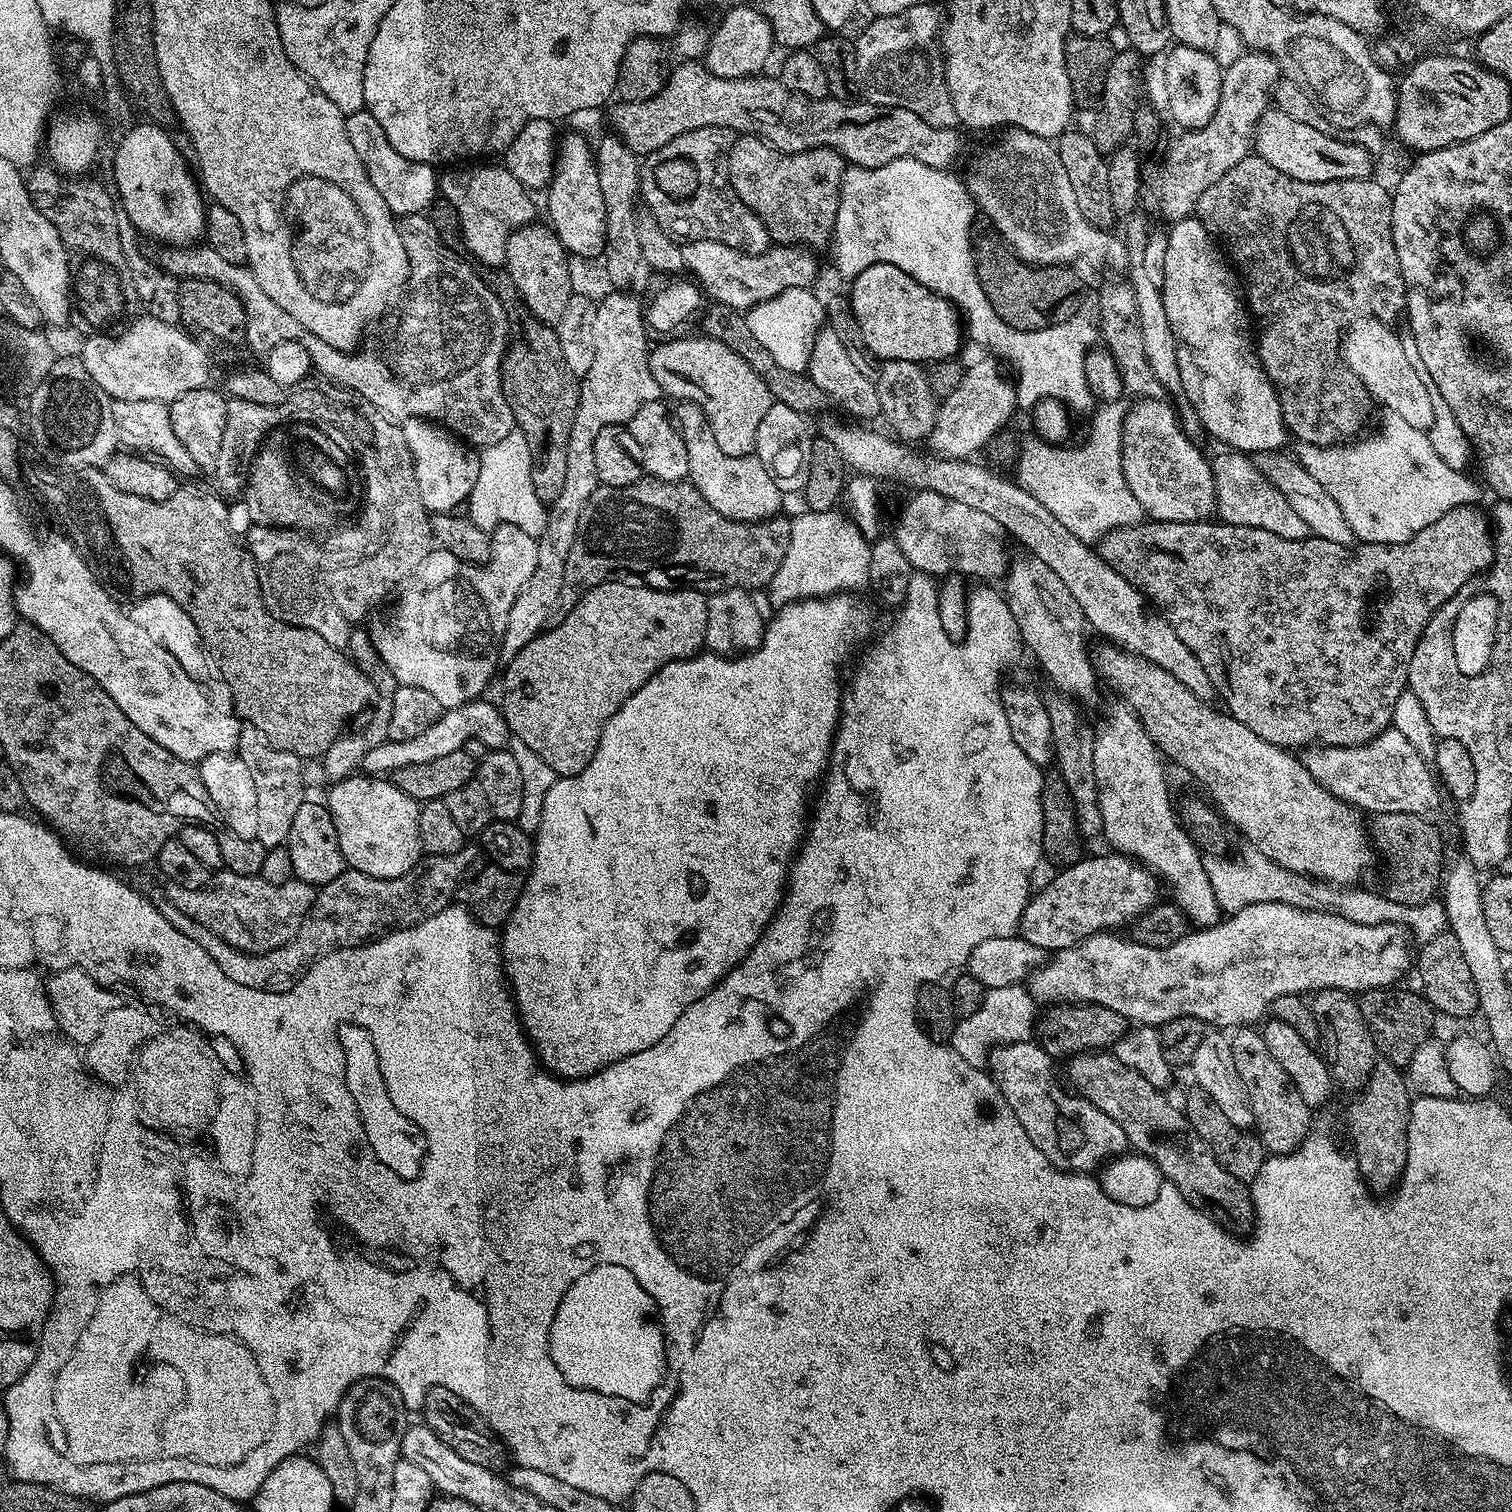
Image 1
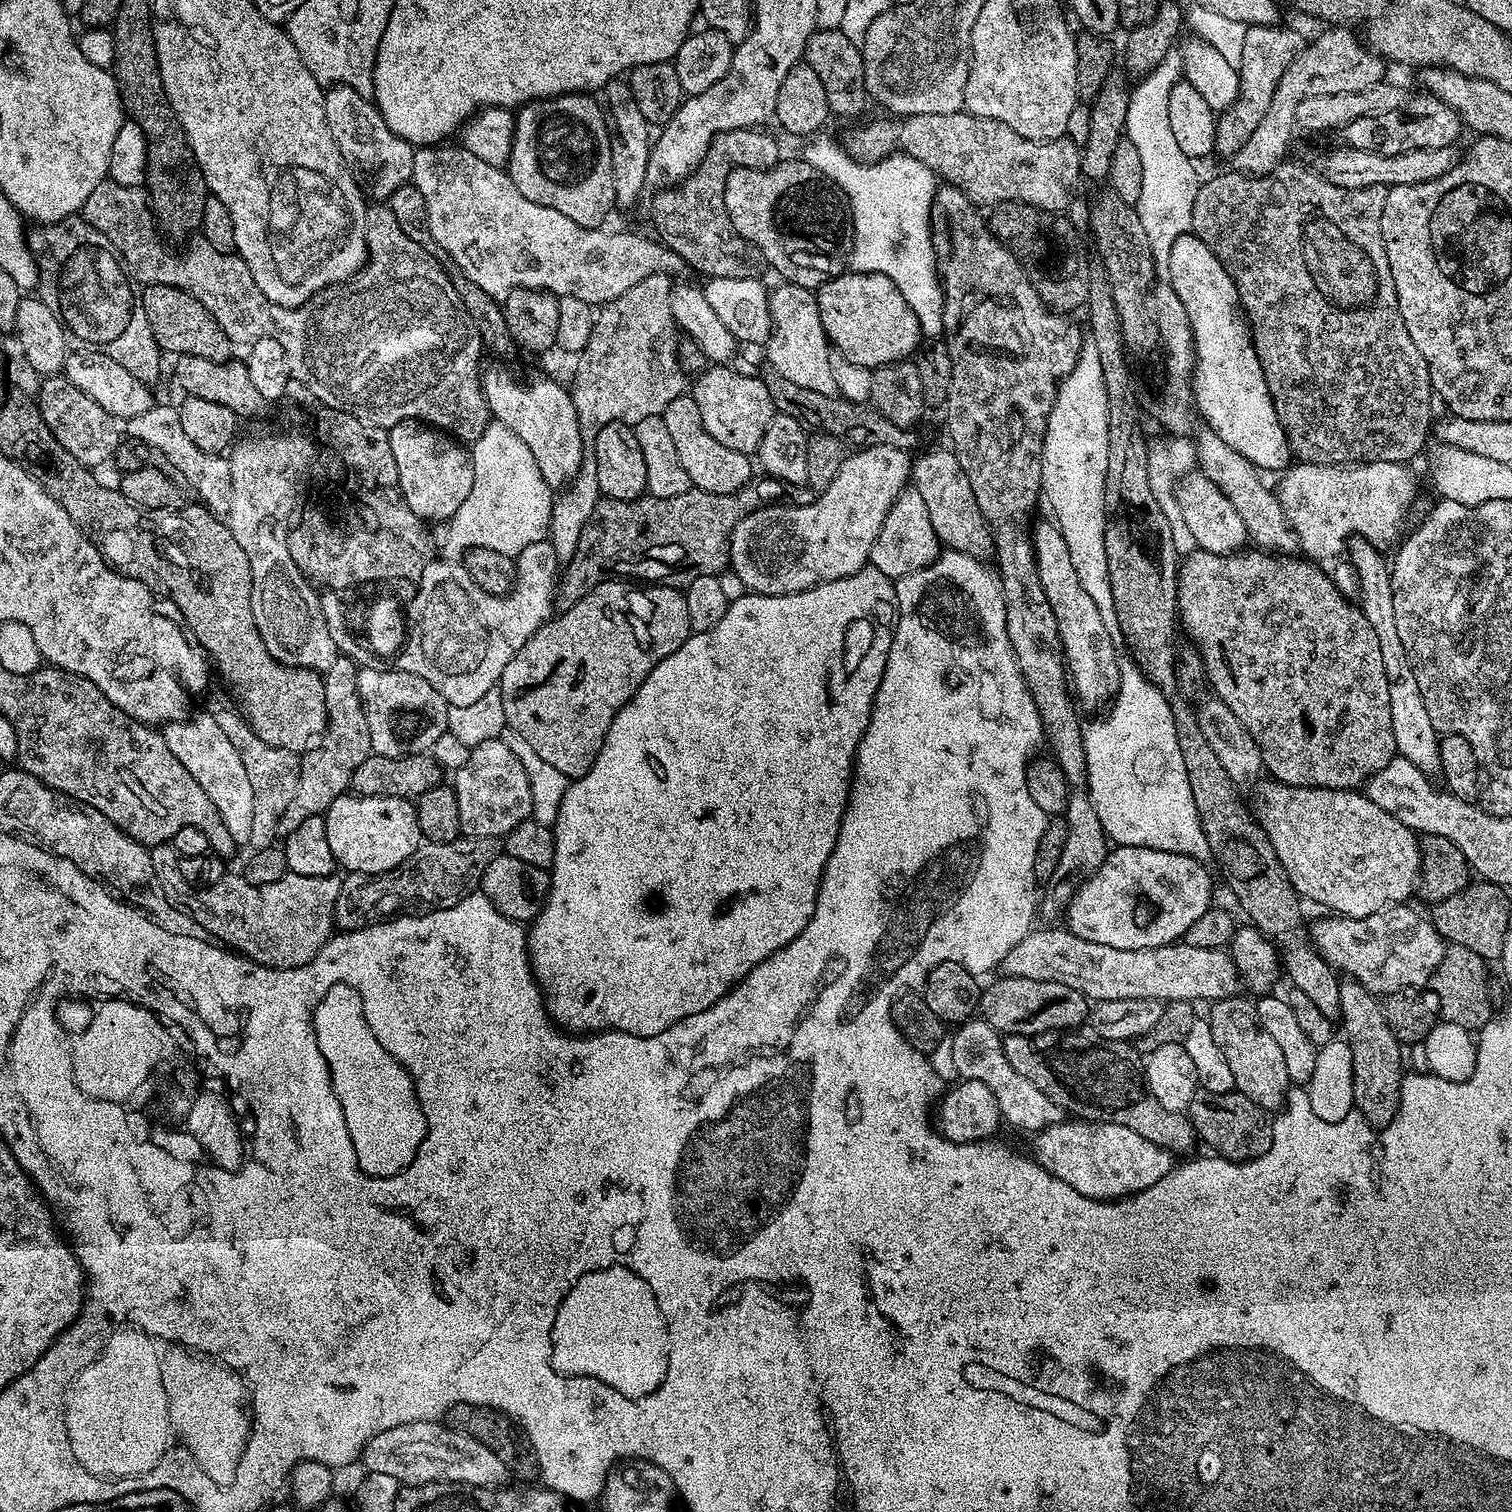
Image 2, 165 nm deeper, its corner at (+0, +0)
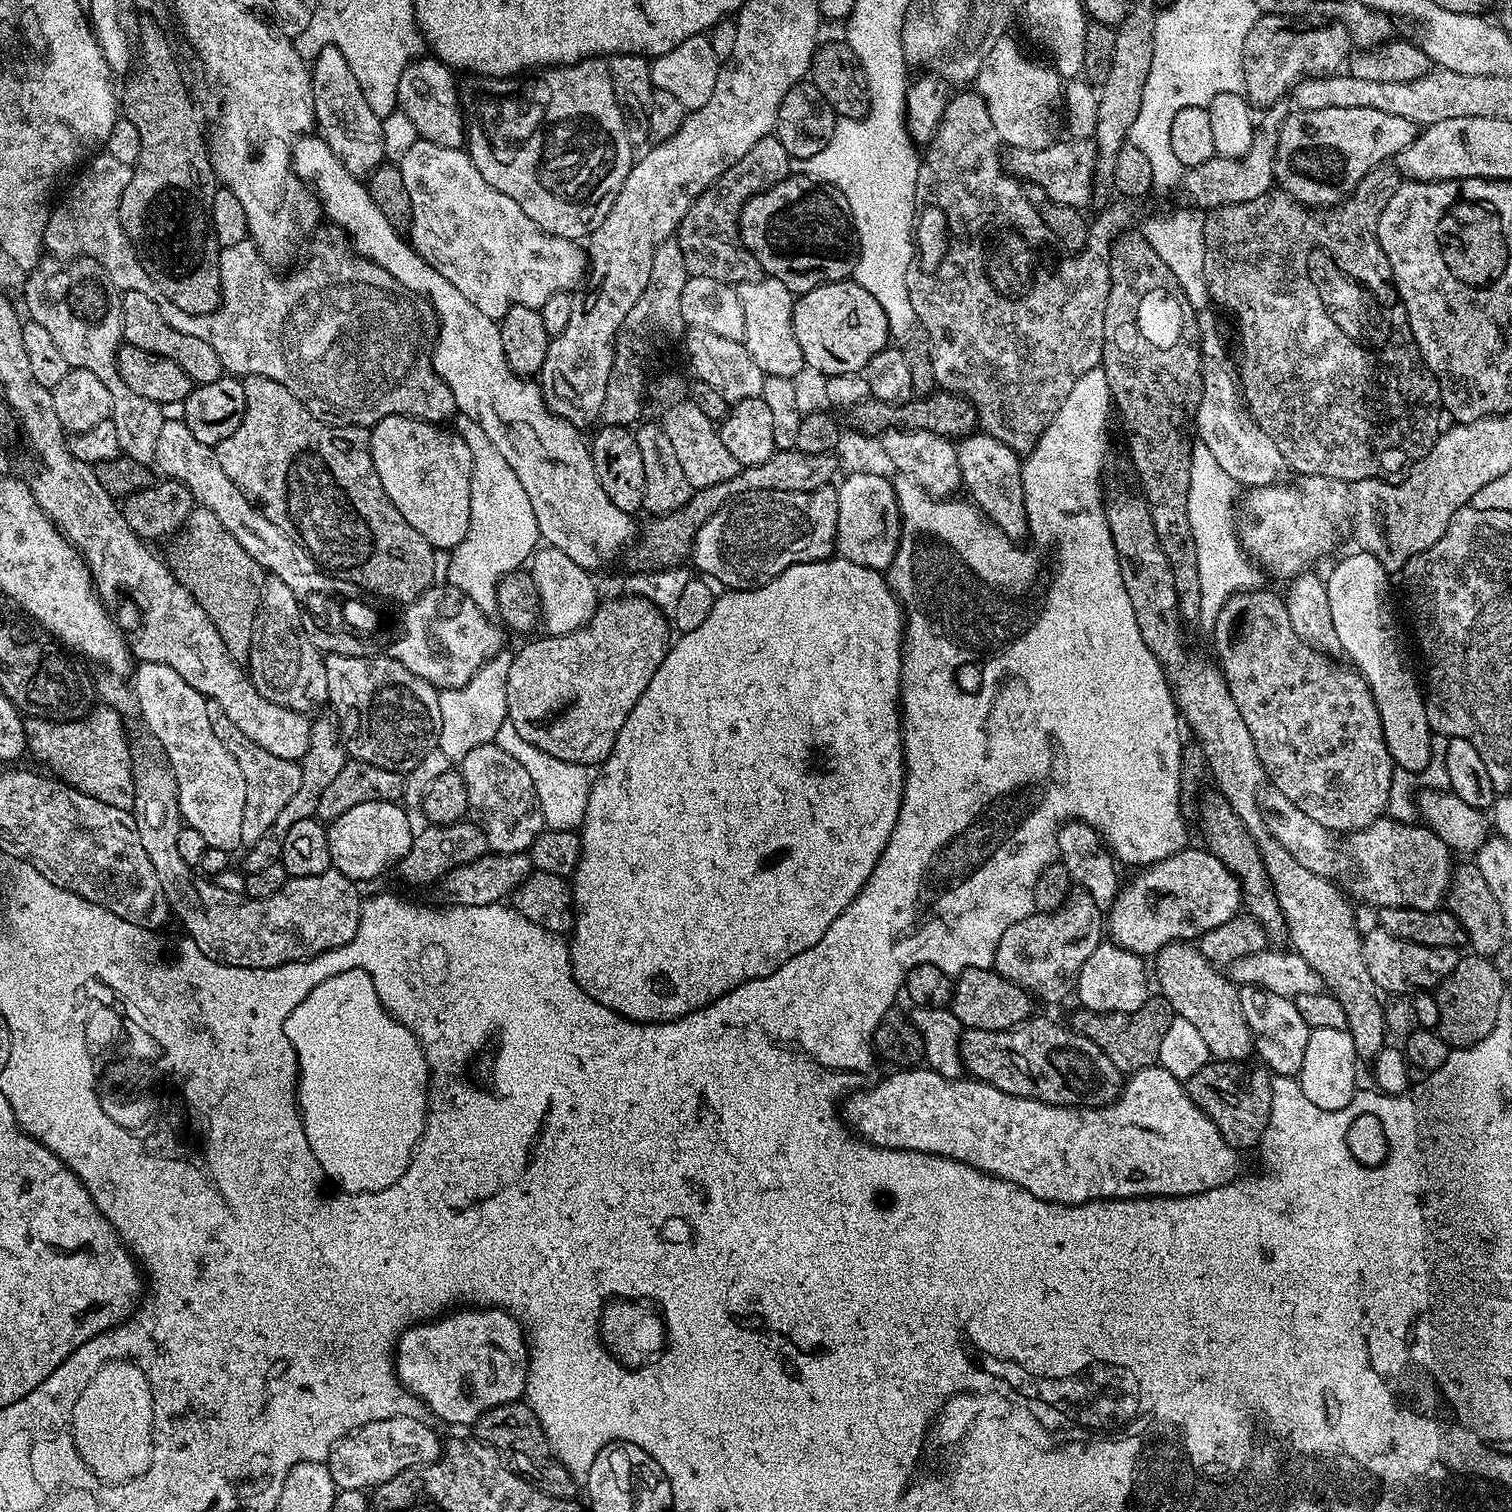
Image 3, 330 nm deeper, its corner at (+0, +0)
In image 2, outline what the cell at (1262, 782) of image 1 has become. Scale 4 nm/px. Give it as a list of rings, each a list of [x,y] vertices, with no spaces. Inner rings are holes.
[[[1268,782],[1264,788],[1264,804],[1254,808],[1255,819],[1259,820],[1266,838],[1270,838],[1270,846],[1274,846],[1274,854],[1278,854],[1278,862],[1282,862],[1282,870],[1286,870],[1288,881],[1294,886],[1297,896],[1305,901],[1313,900],[1316,904],[1328,908],[1329,913],[1350,918],[1366,918],[1370,914],[1378,914],[1389,908],[1394,908],[1405,903],[1408,895],[1413,895],[1420,879],[1420,842],[1417,833],[1406,827],[1394,814],[1382,810],[1382,806],[1374,806],[1370,798],[1363,791],[1349,790],[1347,788],[1299,788],[1279,782]]]

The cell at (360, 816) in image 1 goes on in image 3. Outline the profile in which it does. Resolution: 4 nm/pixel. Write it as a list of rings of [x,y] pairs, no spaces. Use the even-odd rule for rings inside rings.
[[[379,800],[362,802],[362,806],[353,806],[351,810],[346,810],[342,818],[327,825],[327,830],[332,867],[346,874],[346,878],[363,882],[382,875],[387,868],[395,869],[399,865],[400,859],[412,845],[414,824],[399,803]]]

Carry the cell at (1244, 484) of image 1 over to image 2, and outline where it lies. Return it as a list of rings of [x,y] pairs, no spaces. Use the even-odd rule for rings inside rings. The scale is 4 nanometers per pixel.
[[[1297,463],[1283,473],[1278,495],[1288,526],[1300,540],[1300,552],[1313,562],[1325,562],[1347,549],[1353,537],[1370,542],[1381,550],[1392,550],[1401,543],[1404,519],[1416,500],[1416,480],[1404,464],[1305,464]]]

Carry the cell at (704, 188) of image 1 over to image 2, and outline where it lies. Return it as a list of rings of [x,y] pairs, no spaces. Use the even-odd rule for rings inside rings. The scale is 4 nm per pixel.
[[[739,128],[738,130],[730,130],[729,132],[722,133],[721,136],[715,136],[712,140],[712,145],[709,146],[707,154],[702,158],[702,162],[696,169],[689,174],[688,179],[675,185],[671,190],[661,191],[656,194],[656,197],[652,200],[652,220],[656,223],[655,235],[668,247],[670,250],[674,250],[679,254],[690,267],[697,268],[698,271],[704,275],[704,278],[711,278],[717,276],[718,278],[734,278],[735,280],[755,280],[763,277],[763,272],[766,272],[766,265],[764,262],[764,255],[758,250],[758,246],[754,246],[746,238],[742,238],[738,234],[738,230],[734,230],[734,226],[730,222],[730,214],[726,214],[726,202],[724,201],[724,191],[726,190],[726,178],[732,173],[732,169],[737,166],[743,166],[745,168],[772,168],[774,165],[779,164],[782,159],[782,153],[780,153],[780,144],[771,136],[768,132],[760,132],[764,130],[757,130],[756,128]]]

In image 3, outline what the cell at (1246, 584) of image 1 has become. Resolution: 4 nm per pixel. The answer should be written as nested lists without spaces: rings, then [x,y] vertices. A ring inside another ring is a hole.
[[[1264,591],[1237,592],[1235,596],[1229,598],[1226,606],[1222,606],[1216,623],[1210,628],[1212,644],[1216,647],[1215,659],[1218,661],[1218,667],[1224,674],[1224,681],[1230,690],[1230,698],[1234,698],[1234,706],[1238,706],[1238,714],[1242,714],[1242,722],[1246,722],[1246,730],[1250,730],[1250,738],[1254,738],[1254,750],[1258,750],[1258,758],[1262,762],[1264,775],[1270,781],[1271,787],[1286,794],[1286,798],[1290,798],[1290,802],[1294,802],[1294,806],[1298,806],[1302,814],[1314,818],[1314,822],[1326,826],[1331,832],[1337,834],[1357,832],[1370,826],[1387,813],[1394,779],[1392,755],[1384,741],[1378,706],[1370,694],[1368,683],[1360,677],[1359,672],[1351,666],[1343,668],[1342,665],[1335,664],[1332,661],[1335,659],[1331,655],[1315,651],[1308,644],[1304,644],[1294,632],[1294,626],[1290,622],[1290,614],[1286,610],[1283,599],[1279,595],[1276,597],[1272,592]]]

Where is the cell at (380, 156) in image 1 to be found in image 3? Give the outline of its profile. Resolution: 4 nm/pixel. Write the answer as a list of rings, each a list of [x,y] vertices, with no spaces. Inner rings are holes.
[[[332,44],[326,46],[311,61],[312,85],[314,86],[314,110],[316,111],[316,128],[319,135],[330,146],[330,150],[340,159],[342,166],[352,176],[367,178],[372,171],[385,163],[384,139],[382,138],[382,117],[370,110],[354,70],[342,50]]]

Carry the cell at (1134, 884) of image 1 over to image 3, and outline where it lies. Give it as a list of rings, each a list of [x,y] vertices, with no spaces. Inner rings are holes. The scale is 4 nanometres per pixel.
[[[1185,846],[1181,852],[1175,852],[1172,856],[1168,856],[1164,860],[1158,861],[1156,864],[1149,864],[1141,867],[1140,872],[1132,881],[1125,883],[1120,891],[1116,894],[1116,900],[1112,903],[1111,908],[1106,912],[1106,932],[1110,937],[1111,943],[1117,944],[1120,948],[1130,950],[1134,954],[1145,958],[1155,957],[1157,952],[1161,952],[1167,944],[1174,944],[1177,942],[1196,942],[1199,941],[1202,934],[1206,934],[1206,930],[1214,930],[1214,926],[1222,926],[1222,922],[1230,922],[1230,918],[1238,915],[1242,908],[1242,893],[1240,884],[1236,881],[1236,875],[1226,867],[1226,865],[1215,856],[1214,853],[1208,851],[1203,846]]]

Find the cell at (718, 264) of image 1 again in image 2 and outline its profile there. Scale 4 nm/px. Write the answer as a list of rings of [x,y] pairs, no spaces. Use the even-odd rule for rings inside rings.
[[[420,146],[413,151],[413,166],[411,184],[418,190],[418,194],[422,194],[422,198],[426,202],[426,214],[428,215],[428,235],[433,245],[437,244],[454,263],[457,264],[459,275],[466,277],[470,282],[474,282],[474,286],[478,286],[481,290],[486,290],[486,294],[497,298],[509,296],[515,288],[540,288],[543,292],[550,292],[553,296],[559,298],[561,296],[569,296],[570,298],[582,298],[582,302],[593,306],[603,306],[611,302],[614,298],[618,298],[618,294],[626,294],[626,290],[630,290],[630,286],[638,286],[638,282],[642,282],[642,278],[650,278],[650,274],[658,274],[664,272],[667,276],[673,278],[679,277],[678,274],[686,268],[684,259],[674,250],[670,250],[659,239],[651,238],[647,240],[644,236],[639,236],[636,232],[604,232],[600,228],[583,228],[578,226],[578,222],[570,222],[570,218],[566,218],[566,214],[558,214],[558,210],[550,210],[550,206],[538,206],[538,202],[530,202],[530,198],[518,191],[518,186],[514,186],[514,182],[509,178],[504,168],[495,168],[486,162],[482,162],[482,158],[474,158],[474,154],[470,154],[470,150],[466,150],[462,146],[456,148],[448,148],[449,146]]]

